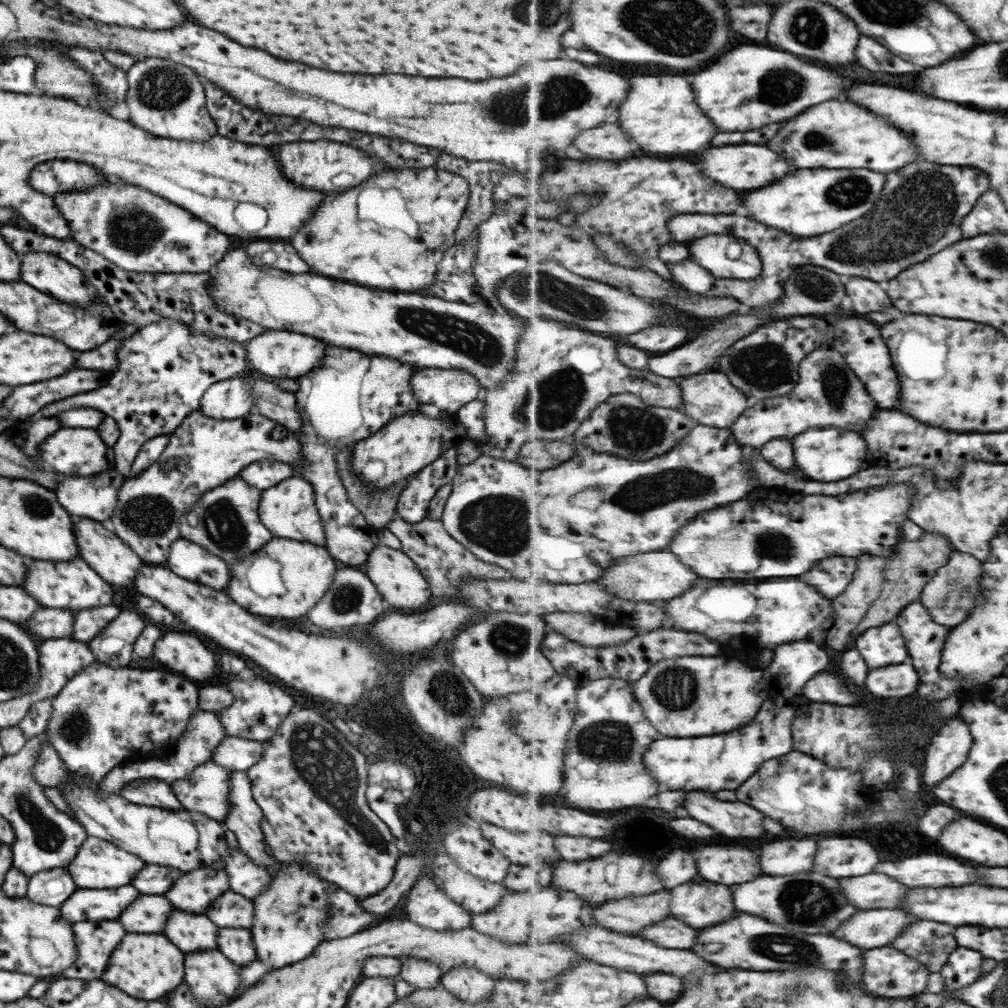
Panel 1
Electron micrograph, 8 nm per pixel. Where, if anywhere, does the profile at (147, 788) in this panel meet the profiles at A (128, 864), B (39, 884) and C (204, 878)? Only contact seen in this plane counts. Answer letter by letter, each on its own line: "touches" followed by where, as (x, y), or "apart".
A: apart
B: apart
C: apart

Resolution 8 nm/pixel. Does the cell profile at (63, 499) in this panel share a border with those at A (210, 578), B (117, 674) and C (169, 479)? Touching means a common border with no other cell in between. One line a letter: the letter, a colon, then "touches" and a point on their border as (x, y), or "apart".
A: apart
B: apart
C: touches (115, 501)

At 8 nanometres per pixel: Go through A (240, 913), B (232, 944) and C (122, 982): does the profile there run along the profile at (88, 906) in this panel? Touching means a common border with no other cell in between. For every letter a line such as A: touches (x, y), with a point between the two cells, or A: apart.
A: apart
B: apart
C: apart

